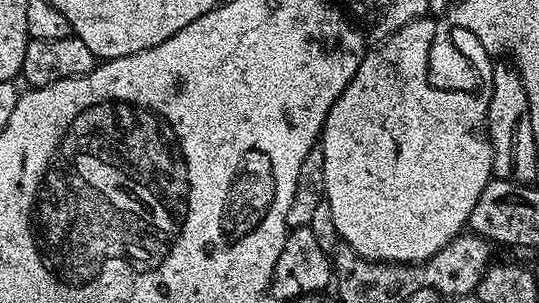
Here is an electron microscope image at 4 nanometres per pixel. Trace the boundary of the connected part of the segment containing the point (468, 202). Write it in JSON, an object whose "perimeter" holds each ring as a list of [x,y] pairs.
{"perimeter":[[[421,18],[402,26],[394,35],[379,41],[373,50],[365,51],[364,58],[354,78],[342,90],[342,94],[330,106],[330,114],[324,123],[324,130],[320,133],[318,147],[324,151],[326,162],[326,186],[324,194],[330,206],[330,214],[334,218],[334,226],[338,230],[341,241],[351,246],[354,251],[367,260],[378,260],[381,264],[419,264],[421,260],[428,260],[438,250],[442,250],[454,237],[465,231],[470,210],[478,203],[478,194],[486,190],[492,175],[492,141],[488,139],[488,102],[483,95],[478,96],[475,91],[460,95],[450,90],[432,88],[427,81],[427,59],[430,44],[434,39],[436,20]]]}

